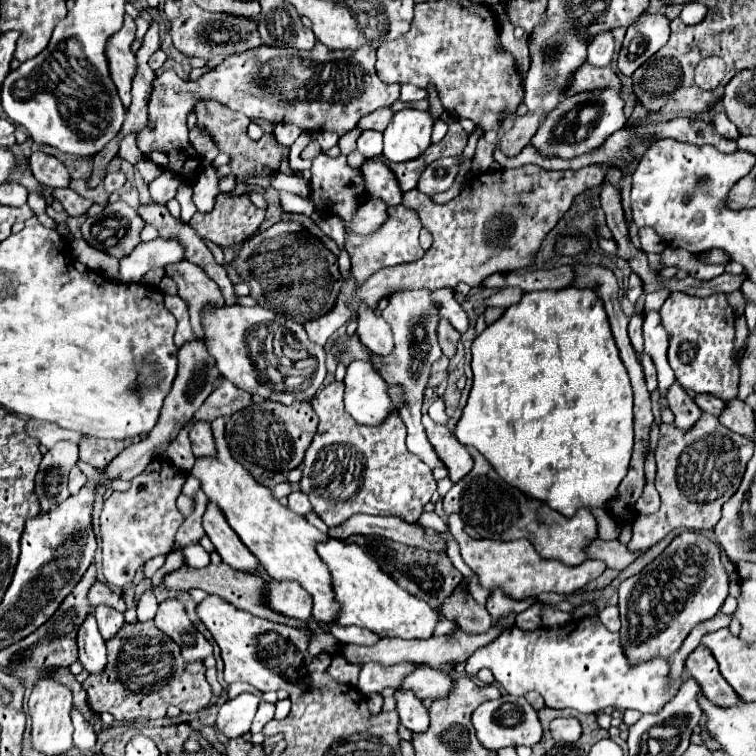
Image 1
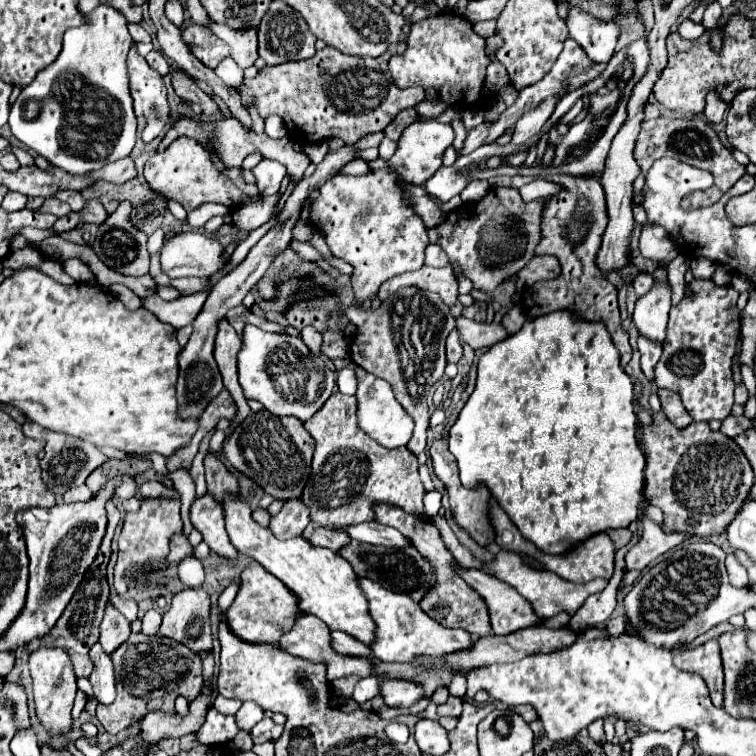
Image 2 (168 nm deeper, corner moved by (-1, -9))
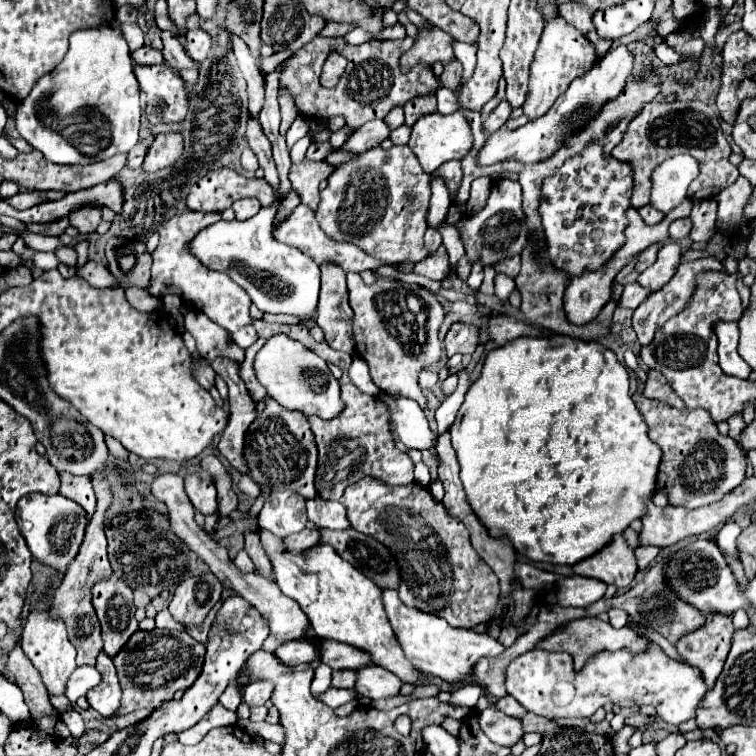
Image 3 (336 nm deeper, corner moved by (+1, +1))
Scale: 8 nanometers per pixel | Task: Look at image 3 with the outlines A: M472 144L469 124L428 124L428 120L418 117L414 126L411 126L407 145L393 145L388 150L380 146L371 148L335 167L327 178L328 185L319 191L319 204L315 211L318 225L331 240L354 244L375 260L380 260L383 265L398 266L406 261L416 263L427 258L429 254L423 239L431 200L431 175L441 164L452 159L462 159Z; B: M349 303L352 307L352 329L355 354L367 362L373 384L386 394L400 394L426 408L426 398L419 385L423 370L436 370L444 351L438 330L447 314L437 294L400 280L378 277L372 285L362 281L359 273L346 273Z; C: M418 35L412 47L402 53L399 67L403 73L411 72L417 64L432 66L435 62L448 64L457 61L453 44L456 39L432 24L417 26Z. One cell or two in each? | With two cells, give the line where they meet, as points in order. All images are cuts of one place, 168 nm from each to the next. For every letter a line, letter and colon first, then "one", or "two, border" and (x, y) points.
A: two, border (407, 144), (420, 167), (430, 175)
B: one
C: one

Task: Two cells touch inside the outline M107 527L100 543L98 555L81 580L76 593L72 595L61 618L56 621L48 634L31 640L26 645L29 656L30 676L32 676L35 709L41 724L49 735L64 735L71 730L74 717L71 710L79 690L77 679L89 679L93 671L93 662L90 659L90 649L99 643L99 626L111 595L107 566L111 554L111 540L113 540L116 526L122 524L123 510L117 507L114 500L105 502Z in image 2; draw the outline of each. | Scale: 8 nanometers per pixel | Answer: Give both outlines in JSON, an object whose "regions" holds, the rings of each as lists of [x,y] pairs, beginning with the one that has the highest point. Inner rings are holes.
{"regions":[[[[114,500],[105,502],[105,510],[107,514],[107,527],[102,537],[102,542],[100,543],[98,555],[92,561],[92,565],[86,570],[84,579],[81,580],[76,593],[72,595],[70,602],[68,602],[64,612],[61,614],[61,618],[56,621],[56,624],[50,629],[50,632],[31,640],[31,642],[26,645],[28,653],[31,653],[33,650],[38,650],[42,646],[60,647],[64,649],[68,657],[71,658],[77,679],[89,679],[93,671],[93,662],[90,659],[89,653],[92,646],[99,643],[99,626],[102,623],[105,608],[107,604],[109,604],[111,595],[108,578],[106,578],[106,567],[108,566],[111,556],[111,540],[113,540],[116,526],[122,524],[124,518],[123,510],[117,507]]],[[[42,646],[29,653],[30,676],[32,676],[35,709],[41,724],[49,735],[64,735],[71,730],[74,717],[71,710],[79,690],[71,658],[60,647]]]]}

